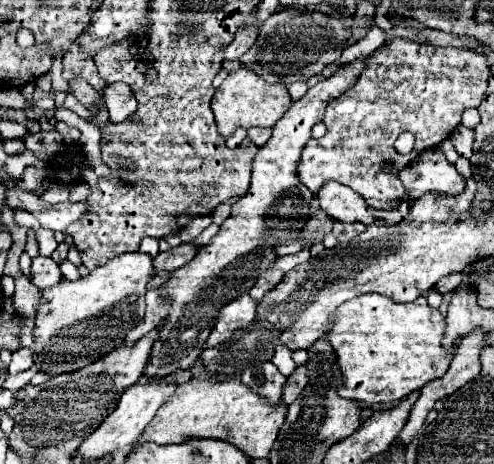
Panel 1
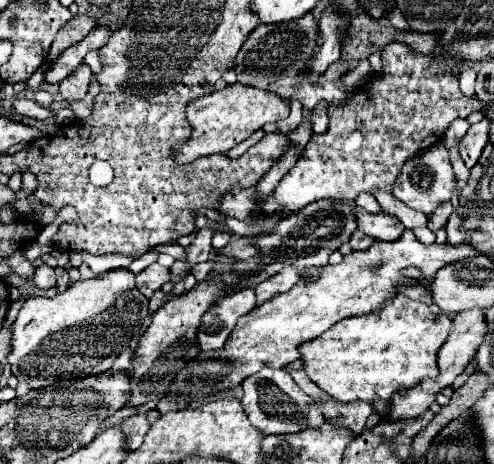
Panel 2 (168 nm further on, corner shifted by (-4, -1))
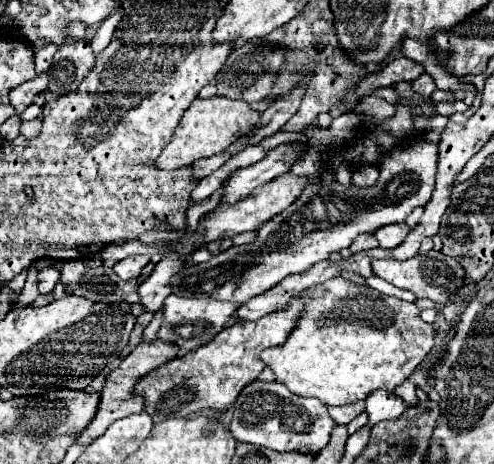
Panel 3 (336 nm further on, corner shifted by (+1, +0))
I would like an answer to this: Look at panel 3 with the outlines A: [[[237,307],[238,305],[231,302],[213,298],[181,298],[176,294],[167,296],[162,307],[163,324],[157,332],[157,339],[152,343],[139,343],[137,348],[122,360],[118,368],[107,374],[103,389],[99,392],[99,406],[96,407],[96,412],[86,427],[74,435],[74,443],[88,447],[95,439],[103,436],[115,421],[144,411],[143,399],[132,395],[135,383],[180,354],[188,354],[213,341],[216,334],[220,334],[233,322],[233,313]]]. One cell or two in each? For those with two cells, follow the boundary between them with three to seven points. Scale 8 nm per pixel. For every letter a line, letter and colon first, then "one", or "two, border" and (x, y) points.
A: two, border (157, 339), (167, 344), (176, 345), (180, 353)

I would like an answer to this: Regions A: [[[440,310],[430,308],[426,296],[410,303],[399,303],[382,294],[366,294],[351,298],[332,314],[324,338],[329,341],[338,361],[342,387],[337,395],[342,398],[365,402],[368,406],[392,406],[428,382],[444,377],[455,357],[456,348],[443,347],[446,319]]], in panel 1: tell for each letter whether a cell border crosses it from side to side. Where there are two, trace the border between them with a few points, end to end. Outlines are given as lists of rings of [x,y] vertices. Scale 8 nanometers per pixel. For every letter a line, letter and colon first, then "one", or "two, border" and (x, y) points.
A: one

